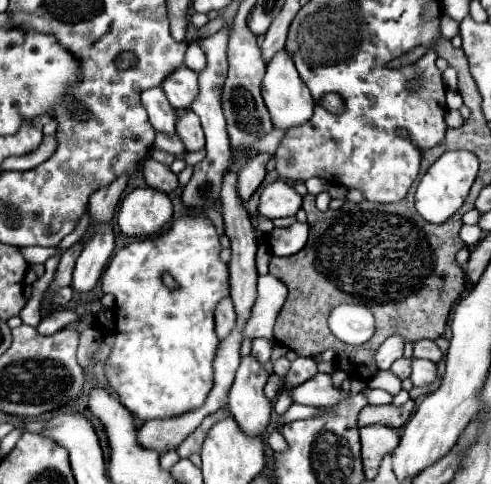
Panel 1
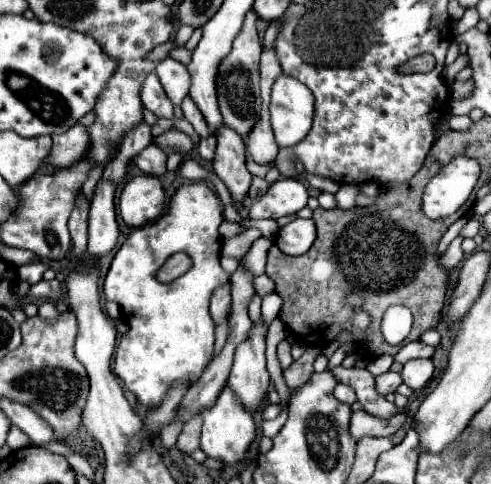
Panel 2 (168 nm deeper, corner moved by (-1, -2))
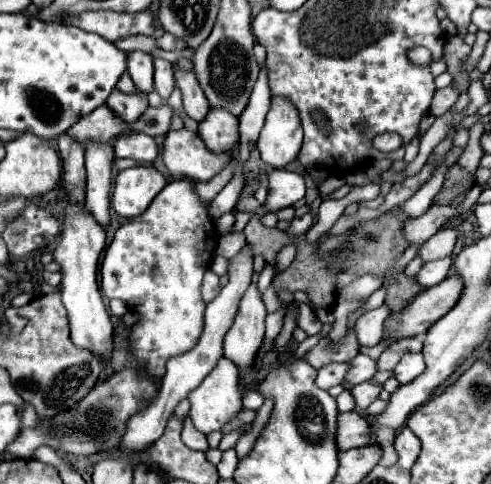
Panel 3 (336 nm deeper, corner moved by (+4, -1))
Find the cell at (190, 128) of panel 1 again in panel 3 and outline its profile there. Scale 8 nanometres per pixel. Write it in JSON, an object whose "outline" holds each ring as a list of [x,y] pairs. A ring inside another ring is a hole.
{"outline":[[[175,70],[175,80],[177,80],[177,86],[181,90],[181,98],[183,98],[183,108],[185,108],[185,114],[197,122],[201,122],[207,112],[209,112],[209,106],[207,106],[207,98],[195,78],[195,72],[189,70],[189,72],[181,72],[181,70]]]}

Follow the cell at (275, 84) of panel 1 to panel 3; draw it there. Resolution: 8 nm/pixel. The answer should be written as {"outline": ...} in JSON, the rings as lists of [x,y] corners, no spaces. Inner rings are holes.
{"outline":[[[273,98],[261,130],[257,150],[271,168],[285,168],[297,158],[303,142],[303,128],[297,108],[289,98]]]}

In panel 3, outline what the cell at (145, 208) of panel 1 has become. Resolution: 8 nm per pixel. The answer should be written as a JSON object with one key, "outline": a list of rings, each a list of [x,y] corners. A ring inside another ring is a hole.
{"outline":[[[135,166],[121,170],[113,188],[113,208],[119,216],[133,218],[147,210],[153,198],[163,190],[165,178],[155,168]]]}

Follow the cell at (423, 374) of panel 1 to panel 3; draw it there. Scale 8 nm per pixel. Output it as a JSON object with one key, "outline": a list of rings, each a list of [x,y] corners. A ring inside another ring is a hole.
{"outline":[[[405,354],[401,362],[395,366],[395,378],[401,384],[409,384],[413,378],[417,378],[425,370],[425,360],[423,354]]]}

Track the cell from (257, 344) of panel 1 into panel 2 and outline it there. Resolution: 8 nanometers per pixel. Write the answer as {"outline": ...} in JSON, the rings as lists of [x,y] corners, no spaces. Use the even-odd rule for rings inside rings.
{"outline":[[[272,292],[262,299],[261,316],[266,325],[270,325],[278,316],[282,305],[283,300],[276,292]]]}

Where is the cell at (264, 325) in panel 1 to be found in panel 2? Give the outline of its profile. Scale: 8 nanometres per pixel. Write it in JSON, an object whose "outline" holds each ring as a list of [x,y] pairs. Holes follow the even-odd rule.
{"outline":[[[258,275],[258,277],[254,279],[254,289],[256,289],[256,293],[258,293],[260,297],[264,297],[264,295],[268,295],[270,291],[274,291],[274,283],[272,283],[272,279],[270,279],[268,275]]]}

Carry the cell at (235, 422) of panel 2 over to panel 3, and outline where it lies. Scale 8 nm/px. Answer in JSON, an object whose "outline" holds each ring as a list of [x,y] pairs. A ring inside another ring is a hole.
{"outline":[[[221,358],[219,364],[211,370],[211,374],[199,384],[199,388],[195,388],[189,394],[189,402],[191,402],[189,418],[193,420],[195,428],[203,434],[221,432],[223,426],[229,424],[233,418],[237,418],[237,414],[243,410],[241,398],[243,396],[239,392],[239,370],[233,366],[233,362],[227,362],[227,358]]]}

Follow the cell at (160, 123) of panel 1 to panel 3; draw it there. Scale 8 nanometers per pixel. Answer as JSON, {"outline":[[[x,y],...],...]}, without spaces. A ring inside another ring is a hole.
{"outline":[[[131,52],[131,58],[127,58],[127,72],[139,92],[145,96],[153,92],[153,56],[145,52]]]}

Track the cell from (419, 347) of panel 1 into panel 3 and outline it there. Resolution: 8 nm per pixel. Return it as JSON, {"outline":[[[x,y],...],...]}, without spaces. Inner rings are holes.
{"outline":[[[413,336],[413,338],[401,338],[393,342],[381,356],[379,356],[379,370],[393,370],[397,362],[401,360],[403,354],[407,352],[421,352],[423,350],[423,340]]]}

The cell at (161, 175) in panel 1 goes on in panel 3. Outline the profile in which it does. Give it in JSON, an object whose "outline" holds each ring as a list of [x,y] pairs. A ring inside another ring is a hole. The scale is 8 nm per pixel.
{"outline":[[[131,134],[131,136],[119,136],[115,140],[115,154],[117,154],[117,158],[153,162],[159,154],[159,148],[149,134]]]}

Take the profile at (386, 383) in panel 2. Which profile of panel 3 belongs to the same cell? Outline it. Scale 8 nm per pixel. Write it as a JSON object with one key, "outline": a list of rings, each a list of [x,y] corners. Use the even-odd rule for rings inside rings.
{"outline":[[[367,380],[367,382],[357,384],[351,390],[351,394],[355,398],[355,410],[357,412],[363,412],[379,396],[379,392],[381,392],[381,384],[377,384],[375,380]]]}

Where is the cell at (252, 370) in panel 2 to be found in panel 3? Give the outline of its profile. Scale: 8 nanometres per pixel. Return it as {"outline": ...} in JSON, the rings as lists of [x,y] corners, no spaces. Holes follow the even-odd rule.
{"outline":[[[255,284],[249,286],[241,298],[235,322],[225,336],[225,356],[243,372],[247,372],[257,358],[265,338],[265,304]]]}

